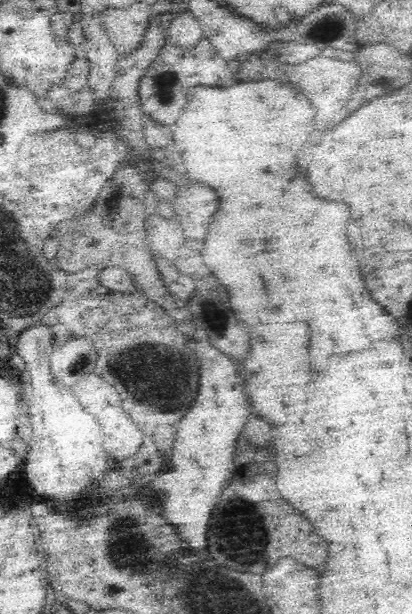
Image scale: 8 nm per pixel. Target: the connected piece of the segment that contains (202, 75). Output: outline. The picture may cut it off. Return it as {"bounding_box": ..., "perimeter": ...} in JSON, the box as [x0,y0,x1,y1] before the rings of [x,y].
{"bounding_box":[137,39,233,127],"perimeter":[[[202,39],[196,48],[190,50],[165,42],[137,87],[142,116],[163,127],[172,125],[187,102],[188,90],[194,86],[225,86],[233,74],[225,72],[229,64],[217,55],[215,48],[206,39]]]}

